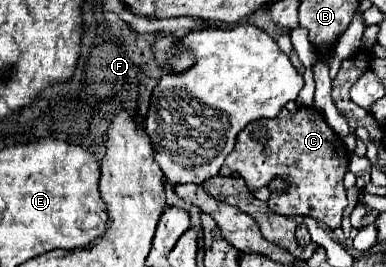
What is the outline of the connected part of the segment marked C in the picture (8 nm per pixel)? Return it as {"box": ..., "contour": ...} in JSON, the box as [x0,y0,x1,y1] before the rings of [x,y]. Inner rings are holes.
{"box":[225,107,349,229],"contour":[[[283,107],[275,119],[253,121],[239,133],[235,151],[227,155],[225,165],[243,177],[249,191],[267,187],[277,175],[291,181],[285,193],[271,193],[271,201],[267,203],[271,211],[281,215],[311,215],[329,229],[341,227],[347,207],[343,175],[349,169],[349,153],[343,139],[315,107],[299,107],[293,113]]]}

